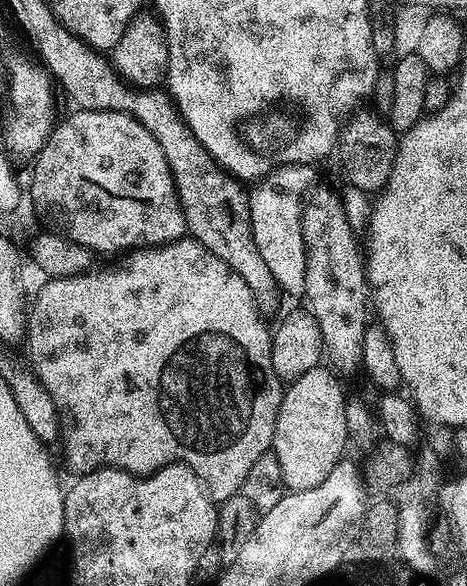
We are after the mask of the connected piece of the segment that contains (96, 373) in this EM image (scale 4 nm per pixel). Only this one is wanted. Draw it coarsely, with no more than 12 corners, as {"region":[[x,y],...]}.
{"region":[[193,239],[32,297],[74,475],[271,452],[252,291]]}

